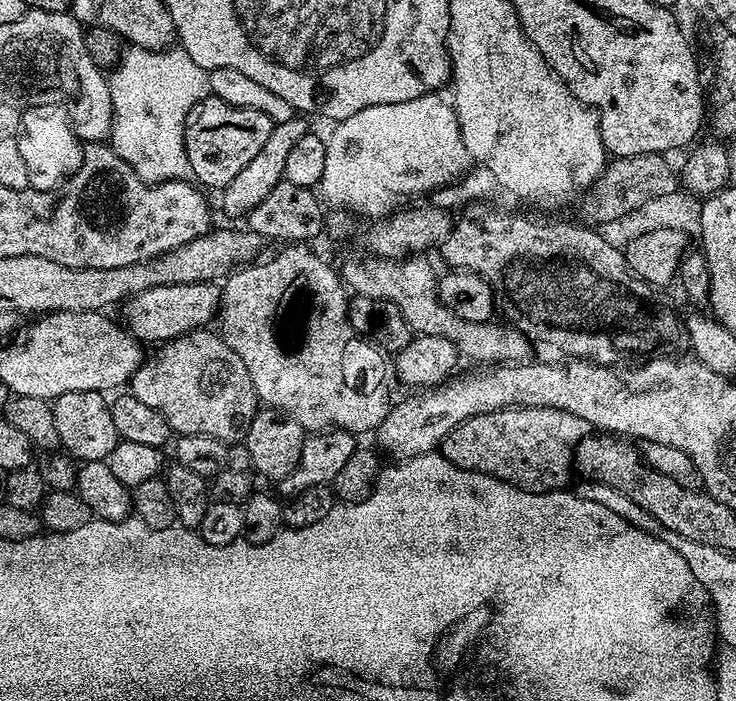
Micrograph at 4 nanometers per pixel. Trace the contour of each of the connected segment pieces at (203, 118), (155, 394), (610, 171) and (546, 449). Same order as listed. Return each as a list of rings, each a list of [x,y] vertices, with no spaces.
[[[209,95],[199,105],[190,127],[184,133],[184,152],[188,156],[191,175],[196,175],[201,185],[209,184],[216,190],[222,190],[231,182],[234,174],[238,174],[238,170],[242,170],[242,166],[246,166],[246,162],[250,162],[250,158],[262,150],[262,146],[266,146],[266,138],[273,127],[272,120],[266,114],[234,106],[222,98]]]
[[[207,327],[196,328],[192,332],[184,333],[176,336],[172,340],[163,341],[155,350],[156,353],[149,355],[140,368],[133,374],[130,381],[130,394],[134,398],[138,398],[138,402],[146,402],[146,406],[158,410],[162,414],[162,418],[166,418],[169,429],[173,433],[185,436],[186,434],[210,434],[210,438],[218,438],[225,442],[236,442],[247,433],[250,422],[254,419],[258,411],[258,397],[254,390],[254,382],[250,378],[250,374],[246,370],[246,366],[242,362],[242,358],[238,358],[238,354],[234,354],[234,350],[230,350],[230,346],[226,346],[223,336],[215,331],[208,332]]]
[[[659,153],[650,155],[621,156],[611,159],[598,179],[587,189],[584,216],[588,220],[601,222],[605,219],[615,220],[624,214],[638,209],[642,203],[664,194],[677,191],[678,176],[673,172],[667,160]]]
[[[508,407],[472,416],[450,430],[442,443],[442,454],[455,467],[465,468],[470,474],[481,472],[487,476],[497,476],[528,492],[563,489],[567,485],[564,483],[574,473],[576,447],[584,437],[583,416],[576,420],[564,416],[565,413],[566,410],[561,408]]]

